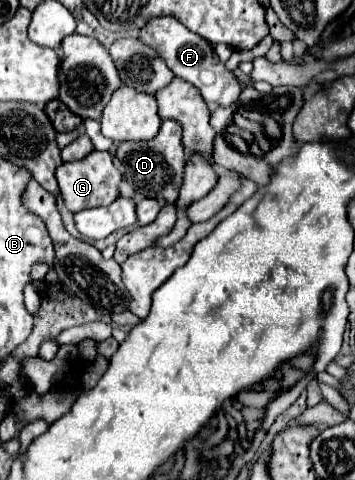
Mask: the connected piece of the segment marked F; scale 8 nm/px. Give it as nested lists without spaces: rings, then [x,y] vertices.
[[[162,16],[162,18],[148,20],[148,24],[140,30],[138,38],[146,46],[156,50],[158,56],[166,62],[166,66],[178,78],[184,78],[190,84],[194,84],[200,90],[200,94],[204,96],[206,104],[210,104],[212,108],[232,104],[238,98],[238,92],[242,90],[242,86],[240,86],[238,78],[230,70],[226,70],[224,64],[218,60],[212,44],[206,42],[204,38],[200,38],[198,34],[190,32],[188,28],[184,28],[184,24],[178,24],[178,20],[174,20],[172,16]]]

